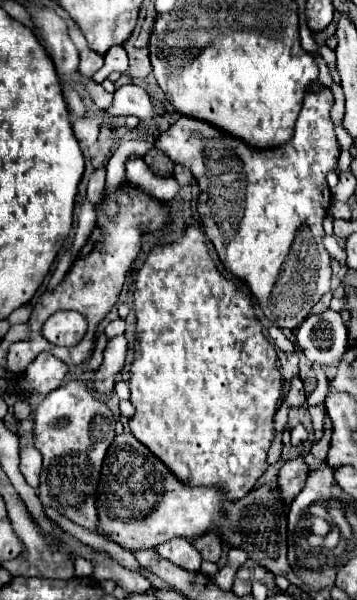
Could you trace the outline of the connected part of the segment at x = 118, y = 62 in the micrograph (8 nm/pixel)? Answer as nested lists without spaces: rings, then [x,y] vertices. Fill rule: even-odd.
[[[113,46],[105,54],[103,68],[93,76],[97,82],[103,82],[111,72],[125,72],[127,70],[127,52],[123,46]]]

